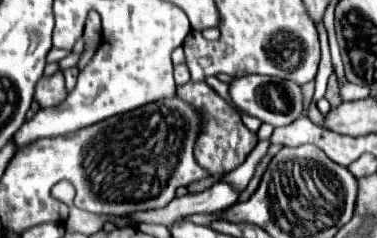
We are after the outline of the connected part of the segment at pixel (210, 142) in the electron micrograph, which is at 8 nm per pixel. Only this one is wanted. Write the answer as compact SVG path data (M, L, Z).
M189 81L185 85L177 87L177 97L183 99L185 103L193 105L199 113L201 113L201 129L195 141L195 159L197 163L209 173L209 175L223 175L229 169L239 167L247 155L253 151L253 147L257 145L259 137L257 133L249 131L237 109L233 109L221 95L217 95L207 83L197 83L197 81Z

